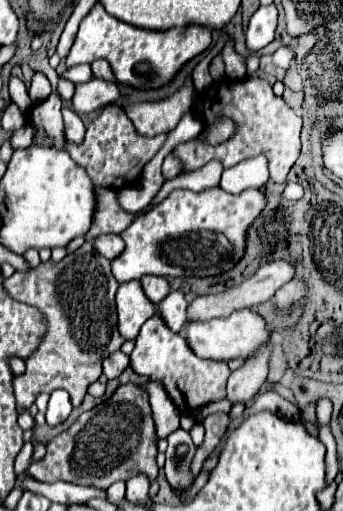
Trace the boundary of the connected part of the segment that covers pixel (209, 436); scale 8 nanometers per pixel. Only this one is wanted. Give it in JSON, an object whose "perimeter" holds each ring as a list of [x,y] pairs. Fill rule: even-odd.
{"perimeter":[[[217,413],[217,415],[209,415],[205,417],[203,421],[203,427],[205,427],[205,441],[203,445],[197,449],[195,453],[195,459],[193,459],[193,467],[191,467],[191,473],[193,475],[199,475],[199,471],[203,469],[203,463],[205,459],[209,457],[209,453],[221,443],[221,439],[225,437],[227,429],[229,429],[229,415],[225,413]]]}

